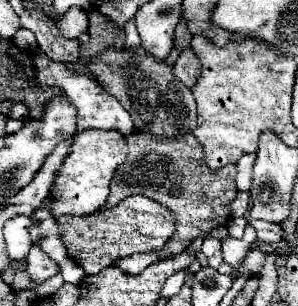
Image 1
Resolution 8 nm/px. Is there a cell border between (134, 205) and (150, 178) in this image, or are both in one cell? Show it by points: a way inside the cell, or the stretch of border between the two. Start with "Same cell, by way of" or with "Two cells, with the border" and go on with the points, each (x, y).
Two cells, with the border (100, 210), (114, 208), (127, 196), (141, 195), (155, 200), (155, 202), (160, 202), (163, 206), (169, 208), (173, 213), (173, 218)

